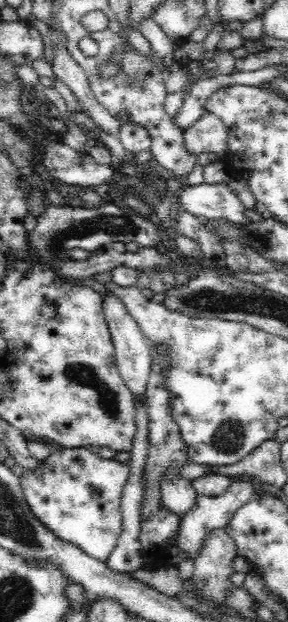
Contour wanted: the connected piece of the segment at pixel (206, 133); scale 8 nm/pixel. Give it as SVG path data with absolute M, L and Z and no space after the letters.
M205 111L193 126L182 131L183 148L193 156L211 152L215 154L217 161L222 161L228 151L227 130L218 116Z

